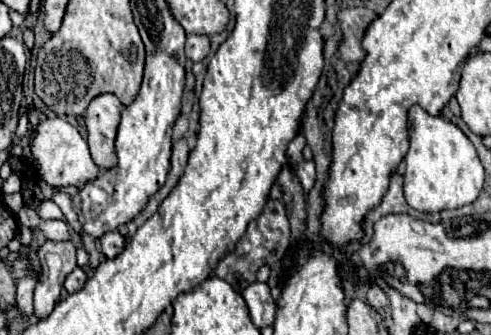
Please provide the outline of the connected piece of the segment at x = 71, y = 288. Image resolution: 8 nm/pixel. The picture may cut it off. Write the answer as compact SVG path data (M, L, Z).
M77 266L69 276L67 276L67 280L65 280L65 290L71 294L71 292L77 292L77 290L81 290L81 286L85 284L85 280L87 280L87 276L85 276L85 272Z

